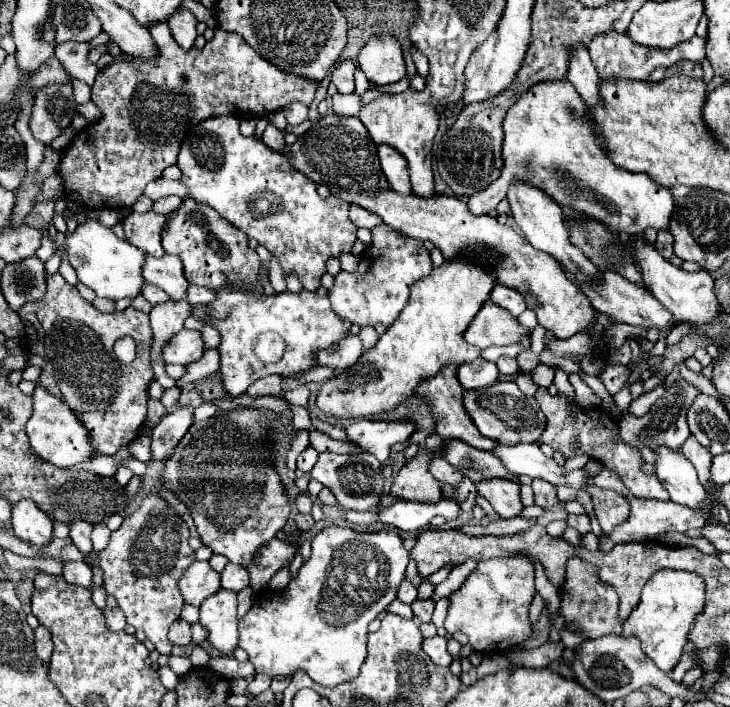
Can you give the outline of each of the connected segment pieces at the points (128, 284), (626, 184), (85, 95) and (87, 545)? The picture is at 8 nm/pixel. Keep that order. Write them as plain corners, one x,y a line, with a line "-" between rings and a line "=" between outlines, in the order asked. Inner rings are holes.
89,211
87,219
79,223
73,233
65,233
65,249
69,263
77,271
79,281
91,287
97,297
119,301
123,297
137,297
141,293
141,285
145,281
141,275
145,253
127,243
125,239
119,239
109,227
105,227
99,221
97,211
=
567,79
541,81
531,85
509,107
503,119
503,169
497,181
485,191
469,197
473,213
489,213
507,197
511,179
527,179
541,191
547,191
565,213
581,213
599,223
631,235
643,233
647,227
667,229
673,197
671,189
657,185
649,175
623,171
611,163
611,155
603,151
603,137
593,123
581,95
=
73,79
73,95
75,95
75,101
77,103
87,103
89,101
89,85
83,83
83,81
77,81
=
75,521
75,523
71,523
71,539
73,539
73,543
79,547
79,551
83,555
87,555
93,549
91,529
93,529
93,525
89,521

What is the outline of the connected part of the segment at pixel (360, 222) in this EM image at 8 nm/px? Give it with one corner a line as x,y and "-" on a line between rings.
349,205
349,219
357,227
365,227
365,229
373,229
381,223
381,219
377,215
373,215
371,211
365,211
363,207
355,207
355,205

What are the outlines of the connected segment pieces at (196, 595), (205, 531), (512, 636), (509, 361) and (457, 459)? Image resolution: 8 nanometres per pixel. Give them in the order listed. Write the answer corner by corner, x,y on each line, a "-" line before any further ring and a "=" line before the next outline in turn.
195,561
179,579
179,589
185,603
199,607
221,589
221,575
207,561
=
233,409
193,423
175,447
175,453
165,461
165,471
159,479
163,491
173,493
181,503
189,507
201,543
211,547
213,553
225,555
231,563
237,565
247,565
259,547
273,539
287,525
293,507
273,463
275,451
271,443
271,417
271,411
=
493,557
465,579
465,583
449,597
445,631
461,631
469,637
469,645
479,653
501,653
531,637
529,605
535,595
533,565
527,557
=
509,355
499,357
497,359
497,367
499,367
501,375
517,375
519,373
519,365
517,365
515,357
509,357
=
459,439
443,441
443,457
453,467
457,467
461,471
461,475
469,477
471,481
481,481
481,479
491,479
491,477
515,479
493,453
475,449

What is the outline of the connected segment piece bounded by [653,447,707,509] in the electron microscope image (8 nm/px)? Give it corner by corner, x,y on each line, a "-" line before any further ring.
657,447
653,453
657,455
655,475
669,491
671,501
691,509
701,509
707,491
697,481
695,467
687,463
681,451
669,451
665,447

